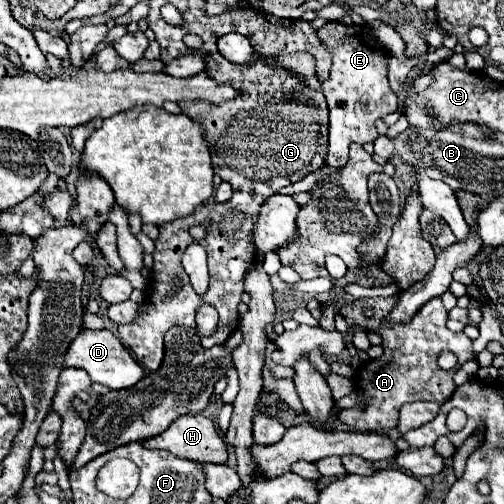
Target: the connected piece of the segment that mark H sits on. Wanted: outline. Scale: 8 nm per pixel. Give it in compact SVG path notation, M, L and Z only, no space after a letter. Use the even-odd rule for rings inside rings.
M190 414L188 416L180 416L160 436L142 440L142 446L146 446L146 448L158 448L158 450L168 450L168 452L172 452L178 458L194 460L194 462L200 462L200 464L226 464L226 460L228 460L226 442L222 440L222 436L216 430L214 422L210 418L200 416L200 414L196 414L196 416L190 416Z

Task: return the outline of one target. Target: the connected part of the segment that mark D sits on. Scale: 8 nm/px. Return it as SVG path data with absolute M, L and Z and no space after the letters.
M84 330L80 332L74 342L70 344L64 364L68 368L84 368L92 382L104 384L110 390L122 390L122 388L132 388L136 382L140 382L146 376L146 370L140 368L140 364L130 356L130 352L122 346L122 342L110 332L110 330Z

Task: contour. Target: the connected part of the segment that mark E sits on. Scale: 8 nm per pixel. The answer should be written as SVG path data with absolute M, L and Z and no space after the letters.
M328 22L318 30L318 38L332 52L334 62L330 80L322 84L322 92L330 108L330 138L326 164L342 168L348 162L348 146L352 142L366 144L374 142L378 132L374 122L398 110L398 98L388 84L386 50L376 42L368 24L346 26L342 22Z

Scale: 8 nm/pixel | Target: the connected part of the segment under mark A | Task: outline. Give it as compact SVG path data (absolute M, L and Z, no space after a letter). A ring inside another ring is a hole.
M398 296L390 298L360 298L354 300L346 306L340 308L340 316L350 324L350 326L360 326L368 328L382 338L382 348L384 354L376 360L368 360L356 370L356 388L360 394L360 400L368 406L364 410L360 408L346 408L338 412L338 420L354 430L360 432L380 432L380 430L392 430L398 424L398 414L400 408L406 402L416 402L416 400L432 400L444 404L456 390L452 376L460 370L460 366L468 360L474 360L472 354L472 340L464 336L464 332L452 332L446 328L446 318L448 312L442 306L440 298L432 298L408 324L388 324L388 312L396 306ZM364 306L374 308L372 318L364 318L362 310ZM442 350L450 350L458 356L458 364L452 370L442 370L436 360Z

